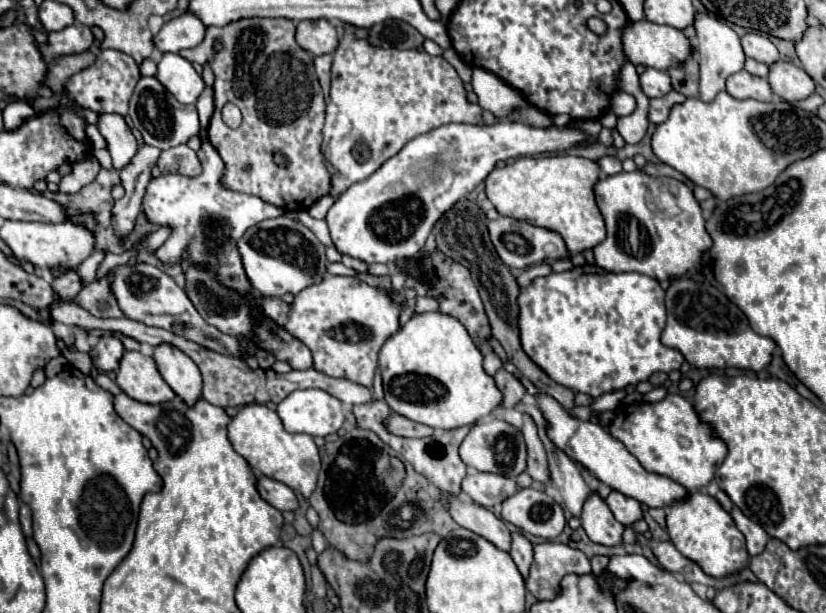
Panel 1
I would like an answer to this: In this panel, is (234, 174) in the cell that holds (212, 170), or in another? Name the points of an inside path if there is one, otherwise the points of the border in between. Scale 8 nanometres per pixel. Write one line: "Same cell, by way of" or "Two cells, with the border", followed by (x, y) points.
Two cells, with the border (207, 140), (217, 150), (221, 161), (224, 162), (225, 168), (220, 184), (228, 190), (257, 196), (260, 200), (264, 201)

